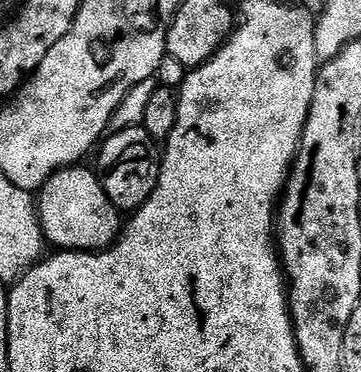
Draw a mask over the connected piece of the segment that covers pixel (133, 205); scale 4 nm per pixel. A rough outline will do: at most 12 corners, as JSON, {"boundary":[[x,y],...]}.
{"boundary":[[142,126],[111,132],[98,152],[103,189],[123,214],[151,197],[160,141]]}

